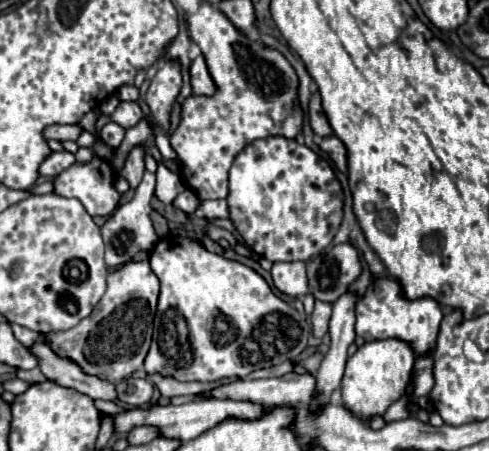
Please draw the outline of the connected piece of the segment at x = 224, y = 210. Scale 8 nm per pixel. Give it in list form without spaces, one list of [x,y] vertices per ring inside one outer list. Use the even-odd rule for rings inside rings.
[[[205,200],[191,218],[229,218],[227,200]]]

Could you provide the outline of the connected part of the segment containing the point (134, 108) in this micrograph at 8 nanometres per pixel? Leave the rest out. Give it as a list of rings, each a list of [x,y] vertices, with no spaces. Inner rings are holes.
[[[121,102],[109,120],[115,120],[123,128],[135,126],[143,118],[143,110],[137,102]]]

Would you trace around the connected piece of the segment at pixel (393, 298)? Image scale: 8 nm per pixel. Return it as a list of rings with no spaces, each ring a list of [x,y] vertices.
[[[389,274],[385,278],[373,278],[367,292],[357,302],[355,312],[357,312],[355,332],[359,336],[363,336],[367,342],[381,340],[381,338],[399,338],[399,340],[405,340],[413,346],[415,356],[429,354],[435,348],[435,338],[437,338],[439,324],[443,318],[441,306],[435,298],[425,296],[425,298],[409,300],[405,296],[399,280]]]

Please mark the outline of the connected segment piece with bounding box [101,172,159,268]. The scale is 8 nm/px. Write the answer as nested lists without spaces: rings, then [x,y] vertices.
[[[145,172],[139,188],[135,190],[131,202],[121,204],[109,218],[107,222],[101,226],[101,234],[103,234],[103,242],[105,242],[105,264],[109,268],[119,268],[127,262],[133,260],[133,256],[141,250],[153,250],[153,246],[157,244],[157,234],[153,230],[149,212],[151,212],[151,198],[153,198],[153,190],[155,190],[155,174],[153,172]]]

